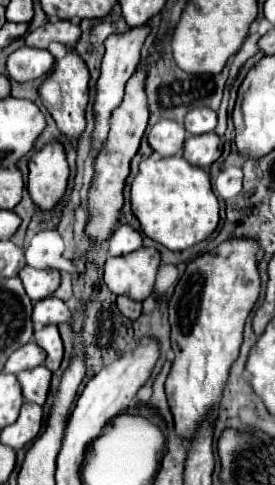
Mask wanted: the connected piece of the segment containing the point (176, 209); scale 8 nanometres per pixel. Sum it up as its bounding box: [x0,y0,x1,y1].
[130,155,218,251]

